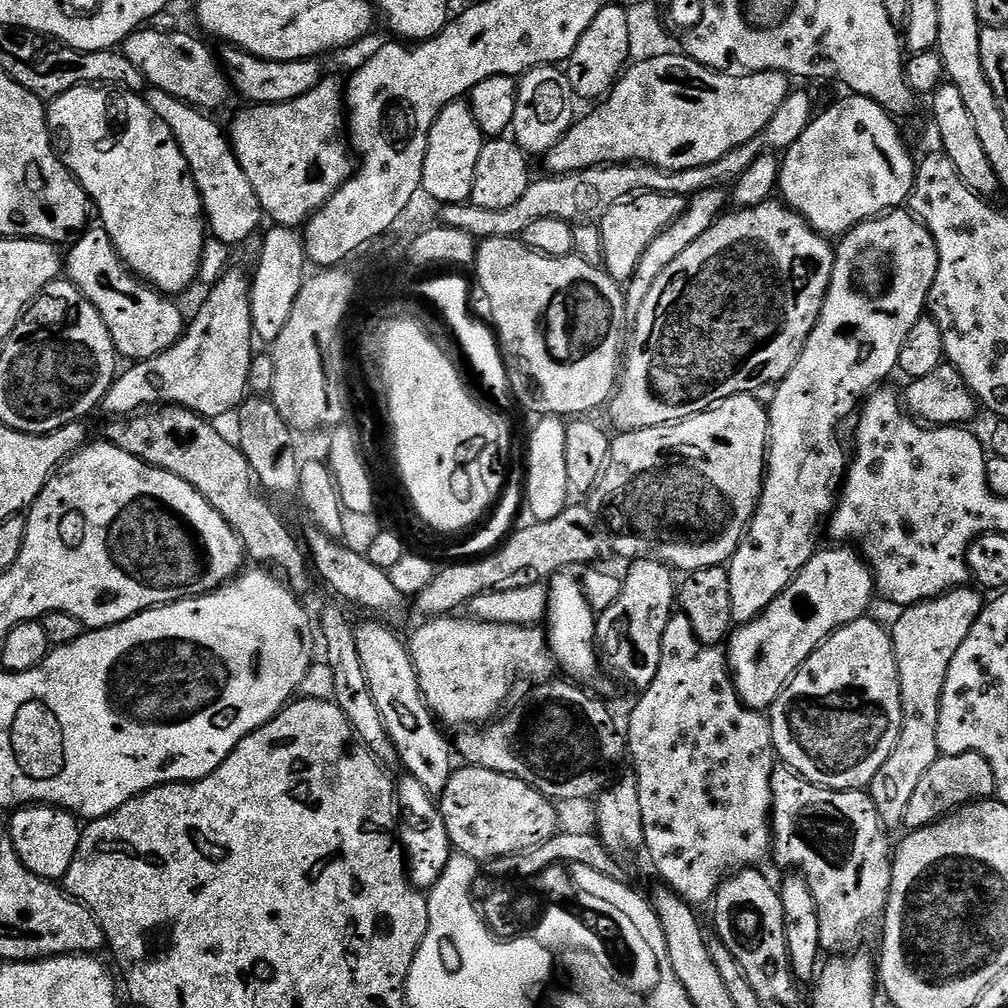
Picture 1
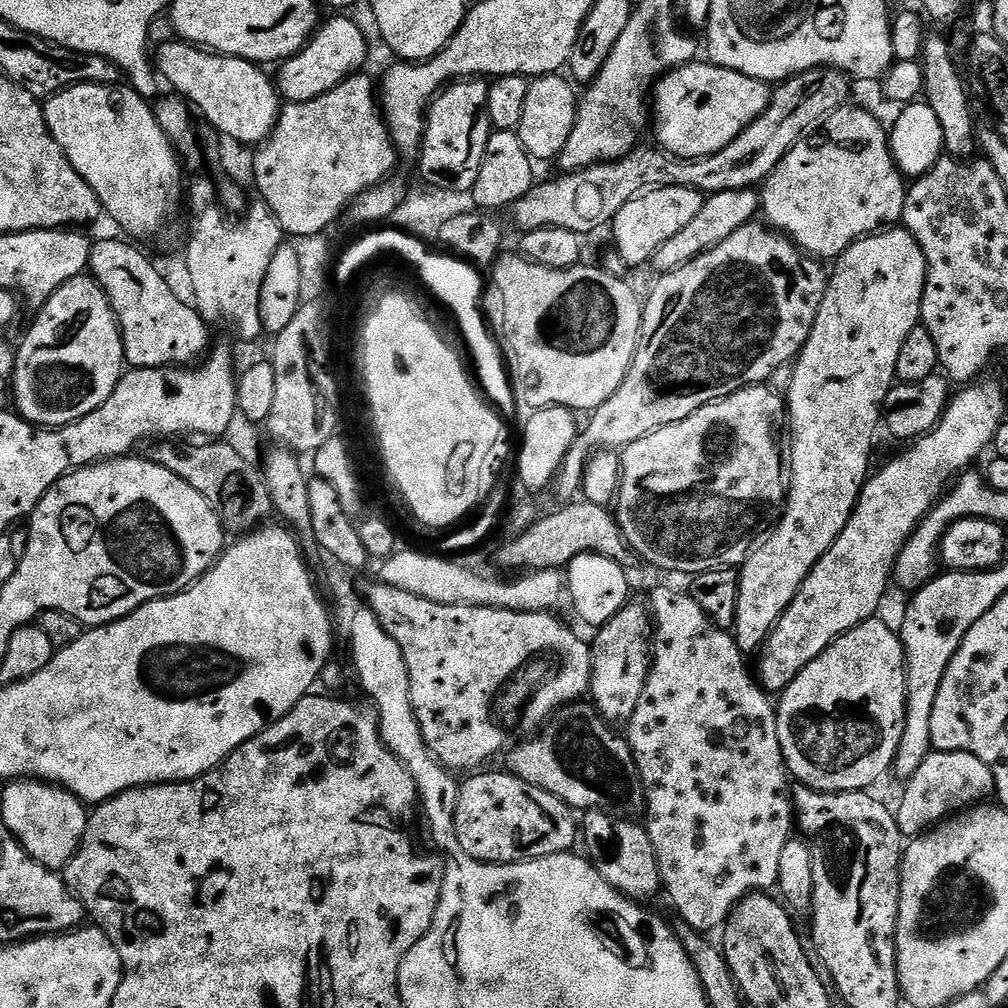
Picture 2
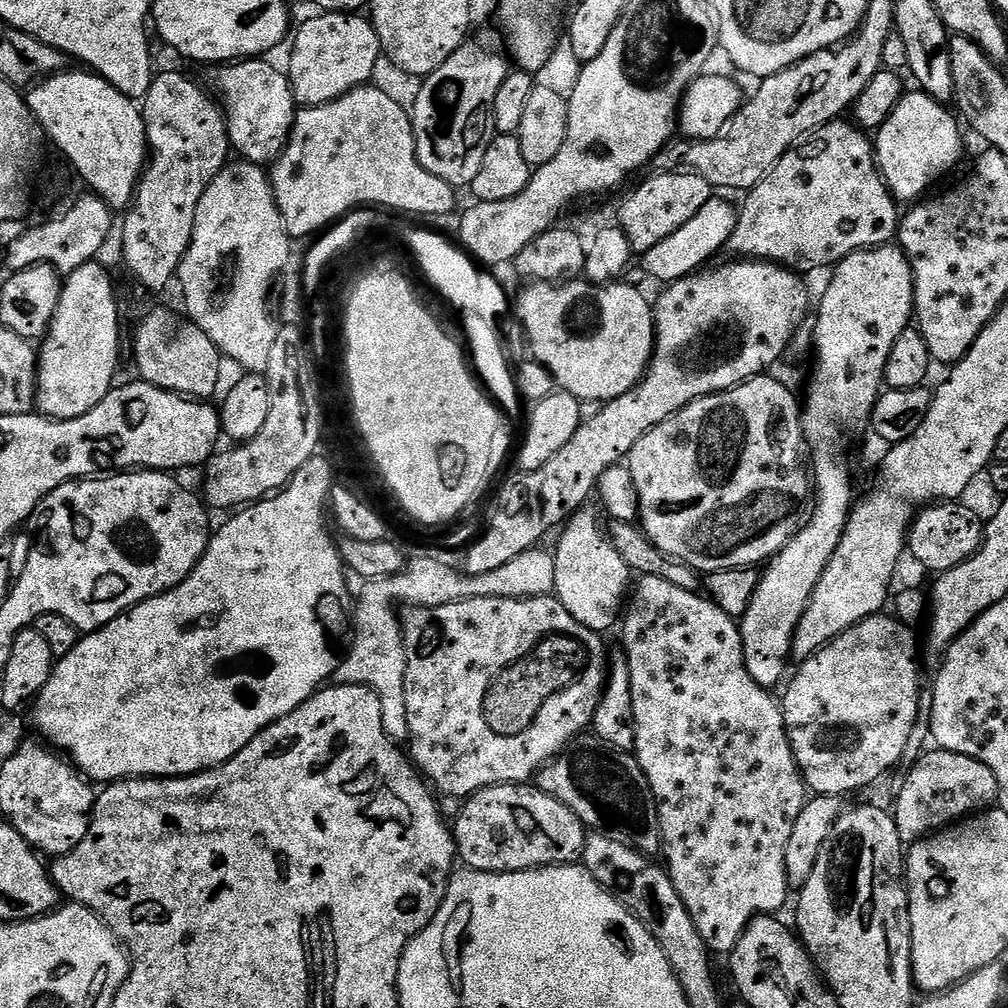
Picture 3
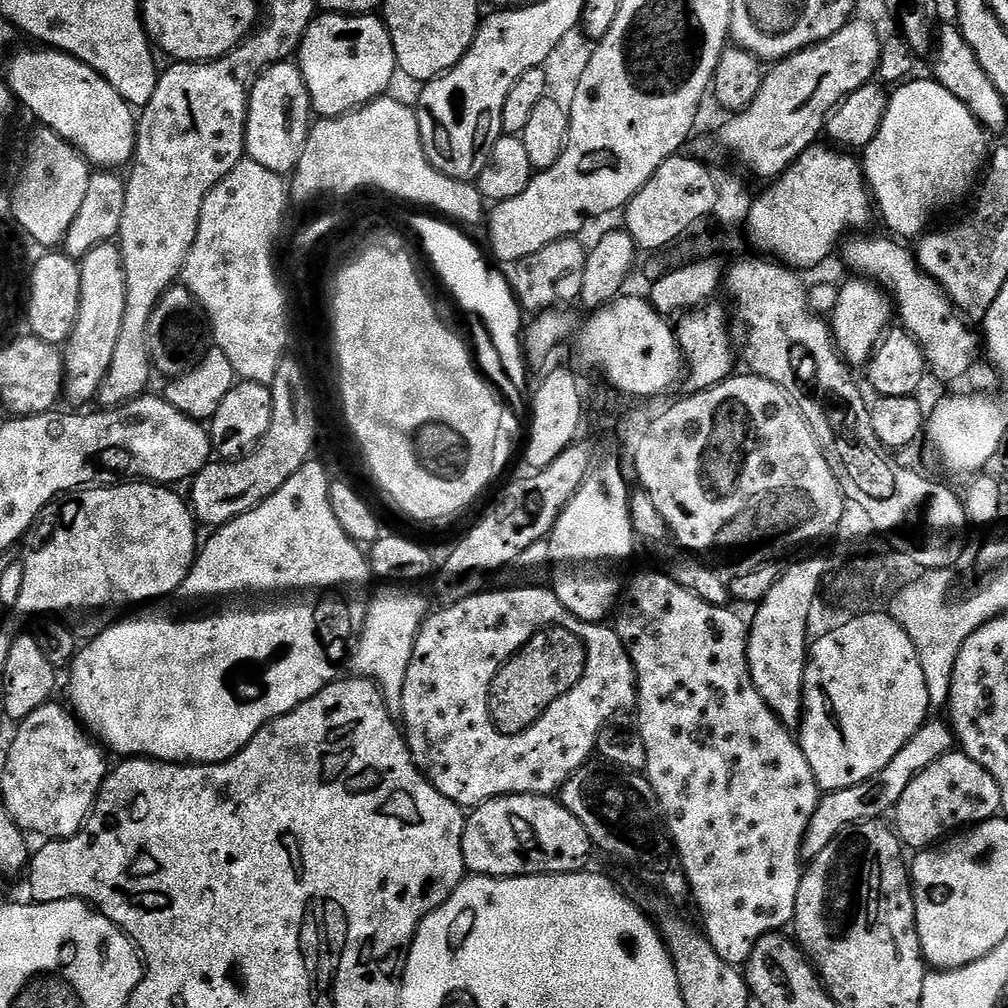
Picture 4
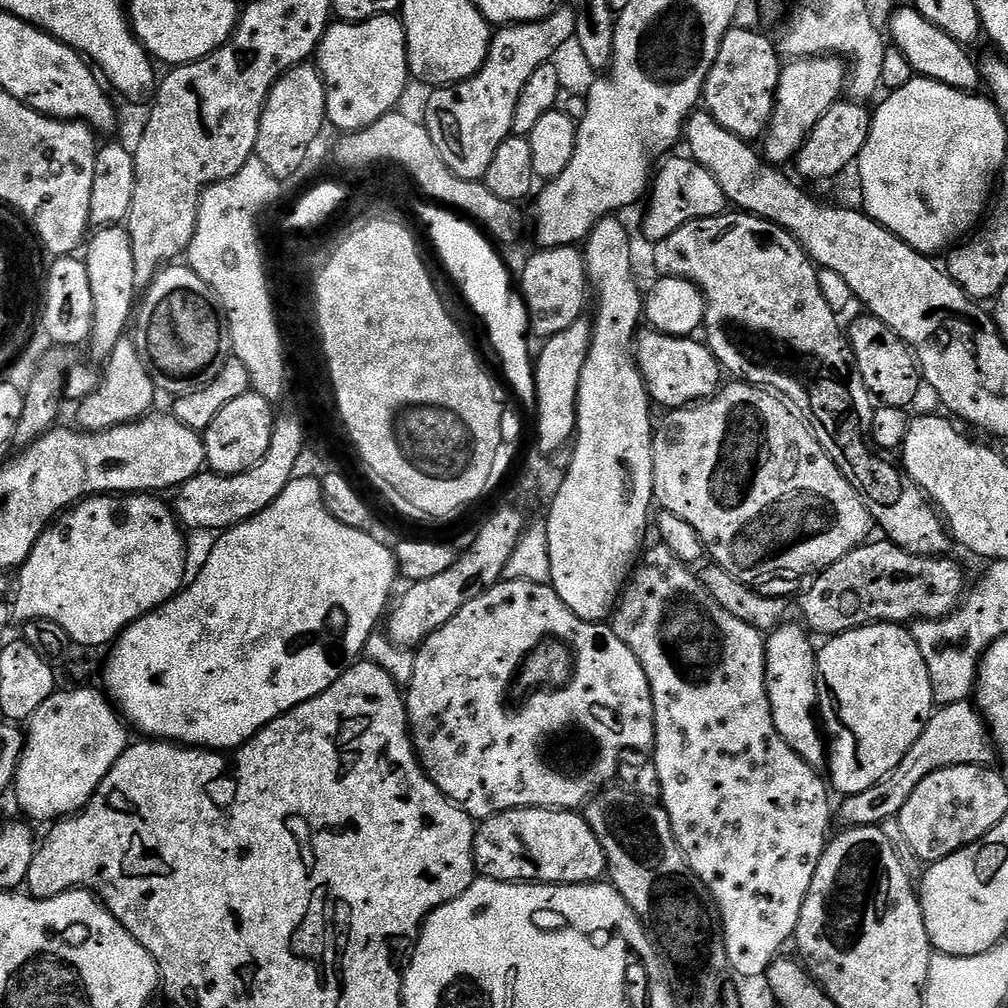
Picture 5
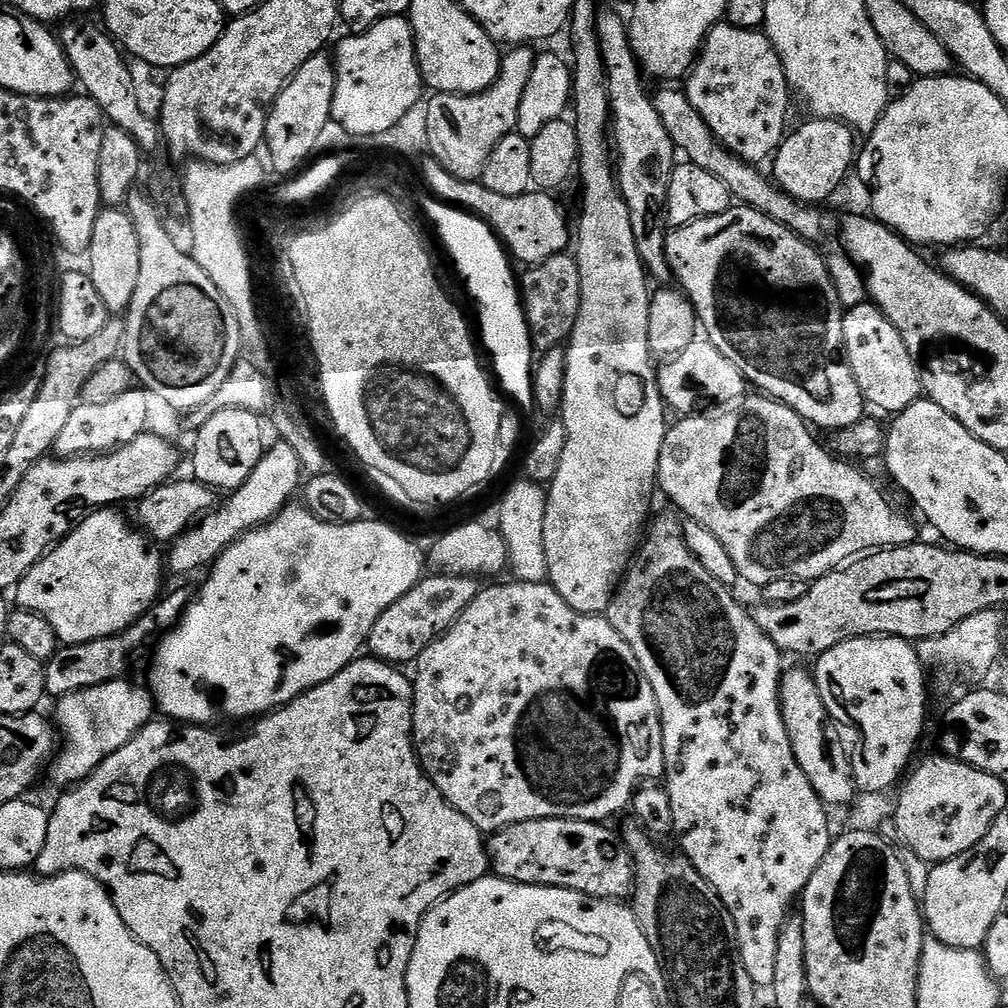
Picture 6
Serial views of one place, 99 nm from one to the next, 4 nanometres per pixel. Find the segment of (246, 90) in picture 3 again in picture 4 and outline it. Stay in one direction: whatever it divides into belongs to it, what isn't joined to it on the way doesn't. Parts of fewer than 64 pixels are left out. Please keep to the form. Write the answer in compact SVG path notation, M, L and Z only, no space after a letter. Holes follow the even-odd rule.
M292 62L272 64L256 80L248 95L248 117L244 151L247 159L274 170L279 176L295 173L296 163L306 146L308 131L314 123L310 90L302 78L299 67Z

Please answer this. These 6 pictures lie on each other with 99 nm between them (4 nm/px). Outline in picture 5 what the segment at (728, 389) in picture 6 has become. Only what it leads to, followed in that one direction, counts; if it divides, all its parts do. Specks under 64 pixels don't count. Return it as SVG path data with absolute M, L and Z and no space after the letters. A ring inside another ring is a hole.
M655 330L641 331L634 341L636 367L648 388L649 397L664 410L687 408L711 398L722 387L722 369L707 343L696 338L667 336Z

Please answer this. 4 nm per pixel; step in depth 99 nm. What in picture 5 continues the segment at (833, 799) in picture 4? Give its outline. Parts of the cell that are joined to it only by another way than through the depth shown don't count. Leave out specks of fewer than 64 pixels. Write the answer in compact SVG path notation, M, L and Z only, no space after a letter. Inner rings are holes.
M963 700L957 704L945 704L937 707L926 722L926 726L922 730L918 742L914 742L914 746L910 746L906 758L902 758L902 762L889 776L882 778L874 786L870 786L870 790L862 790L862 794L854 794L847 797L843 801L844 805L841 808L839 805L839 819L841 816L845 820L843 823L848 826L880 826L885 823L883 820L895 821L900 815L902 806L906 806L910 794L914 794L914 790L930 774L934 774L943 768L988 766L993 763L991 760L994 760L992 737L988 731L987 724L984 722L984 717L980 715L980 710L976 707L975 703Z

